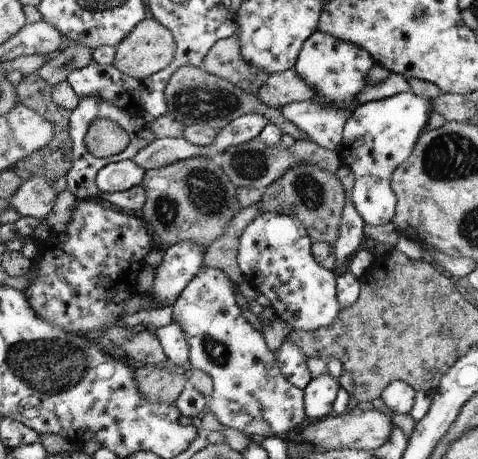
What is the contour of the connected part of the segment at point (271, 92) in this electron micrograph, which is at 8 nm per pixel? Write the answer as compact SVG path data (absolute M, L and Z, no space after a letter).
M292 67L271 74L260 87L257 97L266 106L279 109L288 103L315 100L315 90L310 88Z

